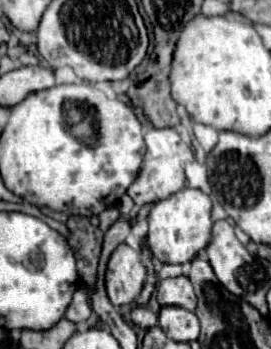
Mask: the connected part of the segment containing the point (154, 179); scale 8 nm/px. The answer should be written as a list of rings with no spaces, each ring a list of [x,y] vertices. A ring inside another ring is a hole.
[[[149,128],[145,132],[145,144],[147,152],[139,170],[139,176],[129,186],[127,194],[133,198],[137,206],[153,204],[157,200],[163,200],[175,192],[179,192],[185,186],[185,164],[193,160],[193,150],[181,140],[175,128]]]

